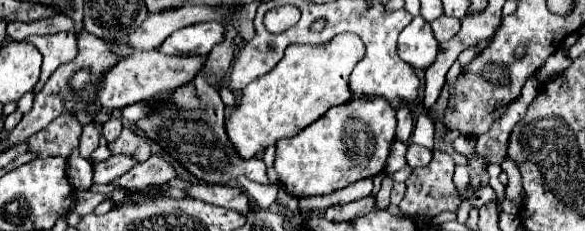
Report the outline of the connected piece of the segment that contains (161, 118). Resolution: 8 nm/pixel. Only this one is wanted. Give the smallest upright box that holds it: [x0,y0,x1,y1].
[138,31,270,183]

